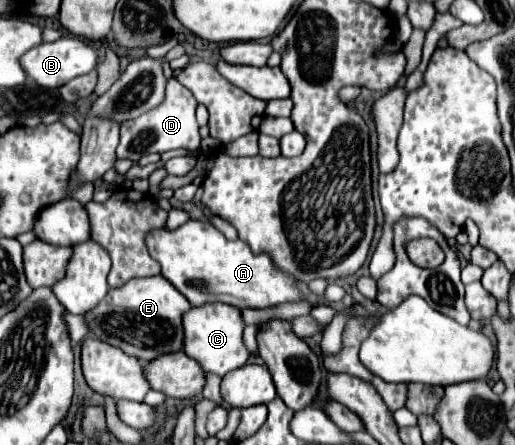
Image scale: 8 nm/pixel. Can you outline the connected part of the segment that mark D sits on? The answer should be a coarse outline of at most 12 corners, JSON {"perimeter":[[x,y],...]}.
{"perimeter":[[175,78],[163,104],[121,126],[117,158],[201,152],[195,96]]}

